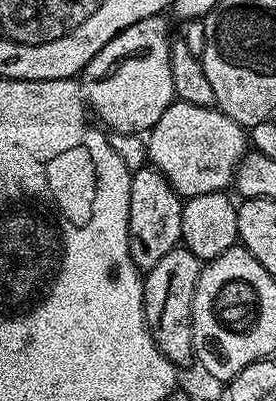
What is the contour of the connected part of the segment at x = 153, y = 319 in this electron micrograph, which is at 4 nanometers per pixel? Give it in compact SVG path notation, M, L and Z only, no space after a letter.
M183 244L175 246L154 268L143 275L144 279L144 315L146 324L162 356L178 368L193 365L192 353L192 305L198 276L202 269L202 260L194 256Z

